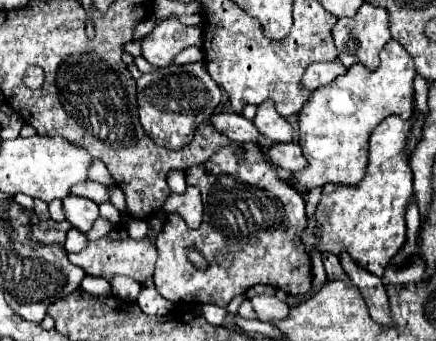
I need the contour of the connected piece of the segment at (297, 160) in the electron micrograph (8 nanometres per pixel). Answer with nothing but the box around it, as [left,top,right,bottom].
[267,142,307,172]

